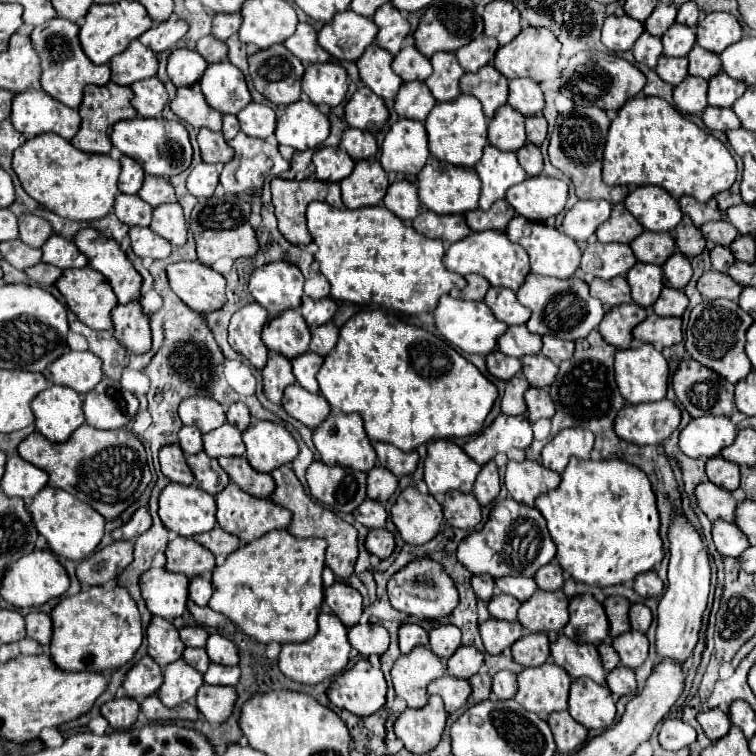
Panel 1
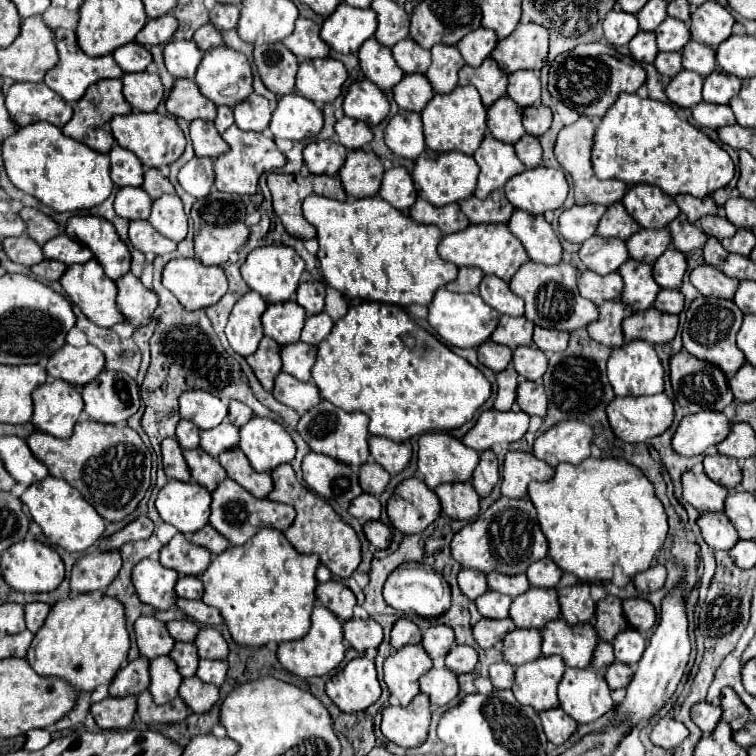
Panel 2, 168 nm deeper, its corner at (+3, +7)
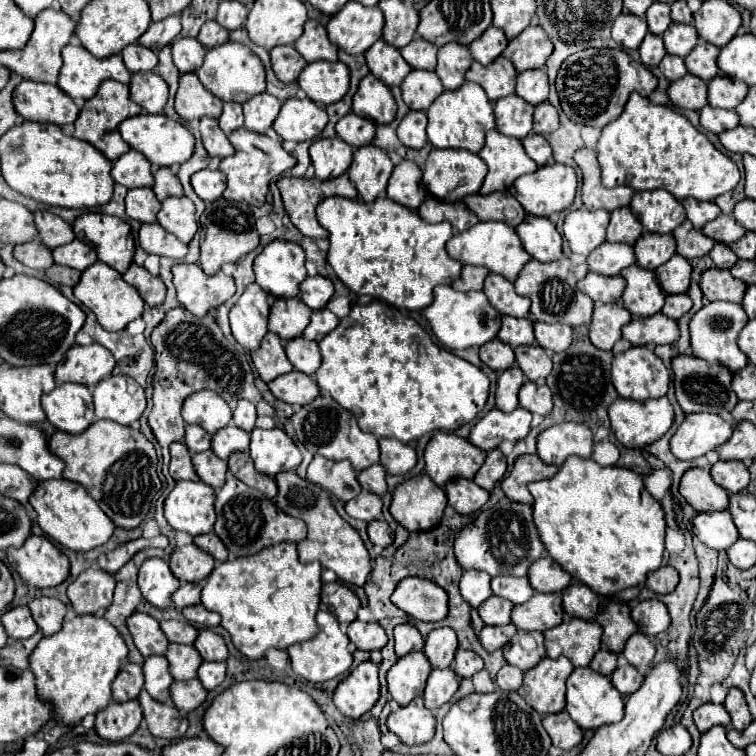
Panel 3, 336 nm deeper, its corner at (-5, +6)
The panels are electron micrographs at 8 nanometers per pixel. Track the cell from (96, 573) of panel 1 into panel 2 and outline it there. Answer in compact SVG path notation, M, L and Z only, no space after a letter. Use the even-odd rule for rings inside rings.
M99 551L83 555L71 571L71 591L105 591L107 585L115 579L121 569L121 553L119 551Z

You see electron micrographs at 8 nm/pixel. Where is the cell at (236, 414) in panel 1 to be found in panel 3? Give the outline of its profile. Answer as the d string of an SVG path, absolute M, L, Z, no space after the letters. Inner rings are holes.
M239 400L237 408L233 412L233 424L245 432L251 432L255 428L255 418L257 418L255 404L251 404L249 400Z

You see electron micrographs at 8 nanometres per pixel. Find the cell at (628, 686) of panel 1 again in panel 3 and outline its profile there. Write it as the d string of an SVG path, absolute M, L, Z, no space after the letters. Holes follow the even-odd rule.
M625 664L625 666L619 666L613 674L611 674L611 682L613 686L621 692L621 694L633 694L639 690L639 686L643 684L643 674L631 666L631 664Z

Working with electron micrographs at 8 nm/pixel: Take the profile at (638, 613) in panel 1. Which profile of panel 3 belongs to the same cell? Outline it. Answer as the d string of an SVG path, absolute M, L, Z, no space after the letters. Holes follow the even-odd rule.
M643 600L639 602L633 612L631 612L633 620L637 622L639 630L647 636L657 636L659 632L665 632L671 624L671 618L669 618L669 612L665 608L663 602L659 600Z

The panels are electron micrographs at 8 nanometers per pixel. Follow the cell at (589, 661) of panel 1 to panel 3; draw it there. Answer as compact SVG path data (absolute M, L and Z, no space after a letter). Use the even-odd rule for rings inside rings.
M567 618L545 632L547 656L565 656L573 666L589 666L591 656L601 648L601 632L603 630L595 620Z

